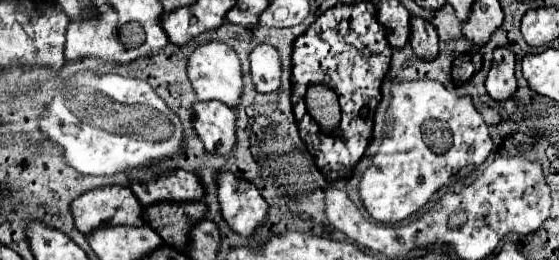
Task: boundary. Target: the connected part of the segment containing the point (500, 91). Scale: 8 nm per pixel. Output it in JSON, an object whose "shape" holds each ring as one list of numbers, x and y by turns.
{"shape":[[497,47,493,51,493,65,491,65,491,71,485,79,485,87,487,87,487,93,495,101,511,97,513,91,517,89,515,53,509,51,507,47]]}

